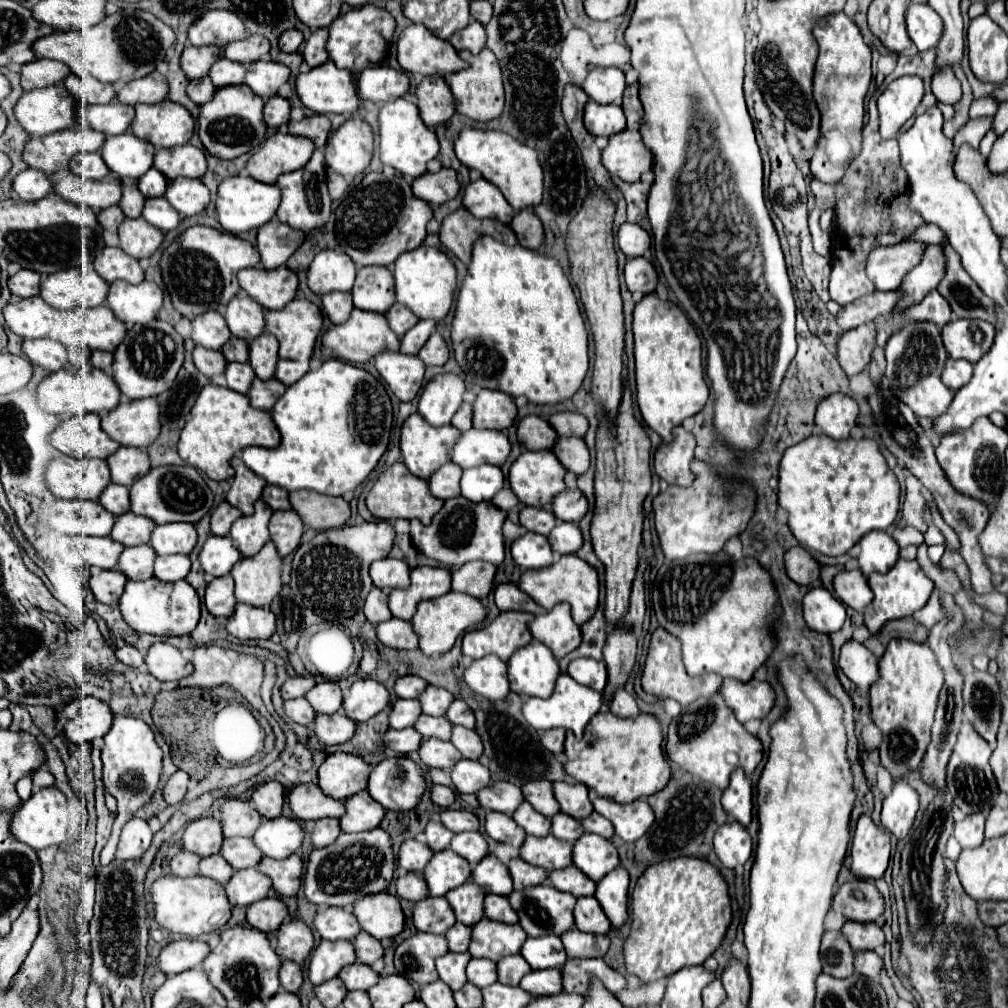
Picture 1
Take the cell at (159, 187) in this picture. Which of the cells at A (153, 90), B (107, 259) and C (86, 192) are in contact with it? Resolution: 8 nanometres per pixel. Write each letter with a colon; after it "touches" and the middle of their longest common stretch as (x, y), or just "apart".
A: apart
B: apart
C: apart

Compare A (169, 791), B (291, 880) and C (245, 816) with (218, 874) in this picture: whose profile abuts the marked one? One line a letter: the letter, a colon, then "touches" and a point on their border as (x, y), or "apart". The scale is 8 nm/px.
A: apart
B: apart
C: apart

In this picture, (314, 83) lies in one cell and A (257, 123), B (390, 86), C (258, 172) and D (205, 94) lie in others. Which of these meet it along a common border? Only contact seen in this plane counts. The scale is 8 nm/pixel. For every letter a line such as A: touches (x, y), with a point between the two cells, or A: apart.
A: apart
B: touches (356, 89)
C: apart
D: apart

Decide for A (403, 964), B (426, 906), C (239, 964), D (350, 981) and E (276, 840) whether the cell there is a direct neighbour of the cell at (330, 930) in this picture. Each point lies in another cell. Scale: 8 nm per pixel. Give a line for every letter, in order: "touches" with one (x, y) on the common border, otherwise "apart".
A: apart
B: apart
C: apart
D: apart
E: apart

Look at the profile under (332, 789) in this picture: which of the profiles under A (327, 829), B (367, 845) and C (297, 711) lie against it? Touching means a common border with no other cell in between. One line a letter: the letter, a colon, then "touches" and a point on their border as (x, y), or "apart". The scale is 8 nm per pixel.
A: apart
B: apart
C: apart

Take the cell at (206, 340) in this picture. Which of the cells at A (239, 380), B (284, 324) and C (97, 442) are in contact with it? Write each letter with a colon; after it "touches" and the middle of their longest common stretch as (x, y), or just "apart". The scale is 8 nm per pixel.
A: apart
B: apart
C: apart

